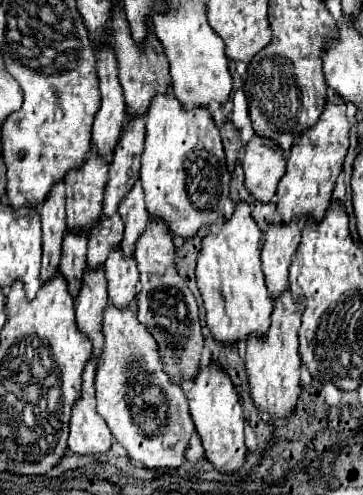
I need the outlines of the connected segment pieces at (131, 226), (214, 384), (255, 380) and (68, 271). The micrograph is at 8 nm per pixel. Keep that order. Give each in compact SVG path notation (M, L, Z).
M136 179L136 187L132 187L132 191L128 191L128 195L124 195L124 203L120 203L120 215L122 221L126 225L124 229L124 255L130 255L134 251L134 243L136 239L144 233L146 225L148 225L148 211L144 207L144 191L140 187L140 179Z
M218 363L200 365L200 371L192 377L192 387L188 391L190 415L194 419L196 431L202 437L206 457L214 463L216 469L224 473L238 471L244 463L244 411L238 399L238 391L232 385L230 375Z
M284 291L274 301L272 323L264 335L248 335L246 339L246 373L248 385L254 403L264 413L262 419L268 421L270 417L286 417L294 407L300 395L300 355L298 355L298 327L300 327L300 311L304 311L304 297L298 301L294 295Z
M66 231L60 271L64 271L62 275L66 277L68 289L74 297L80 289L84 269L86 269L86 235L72 235L72 231Z

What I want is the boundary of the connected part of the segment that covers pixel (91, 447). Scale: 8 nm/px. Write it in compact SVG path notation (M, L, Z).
M88 361L82 375L80 399L76 399L70 417L68 449L74 453L106 453L112 443L108 425L96 411L94 399L94 363Z

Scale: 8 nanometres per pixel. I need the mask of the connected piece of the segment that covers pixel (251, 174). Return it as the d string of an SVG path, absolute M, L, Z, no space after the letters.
M254 135L244 145L242 169L246 175L246 189L260 201L270 201L276 193L276 185L286 171L286 159L280 145L272 139Z

